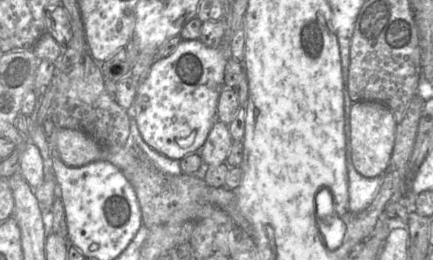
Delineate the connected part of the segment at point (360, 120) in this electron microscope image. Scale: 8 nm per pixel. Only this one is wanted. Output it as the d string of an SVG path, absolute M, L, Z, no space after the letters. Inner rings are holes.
M357 101L350 110L352 162L357 172L366 178L383 175L394 147L397 123L393 112L378 101Z

